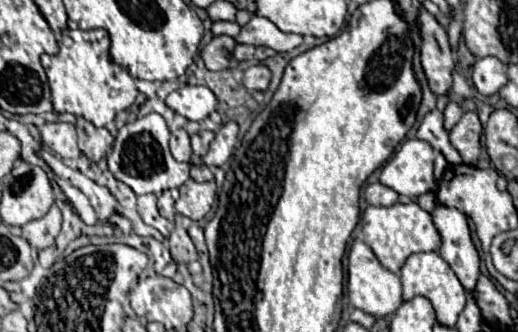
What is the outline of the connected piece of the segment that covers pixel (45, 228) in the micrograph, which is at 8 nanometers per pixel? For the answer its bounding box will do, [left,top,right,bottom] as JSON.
[21,205,61,249]

